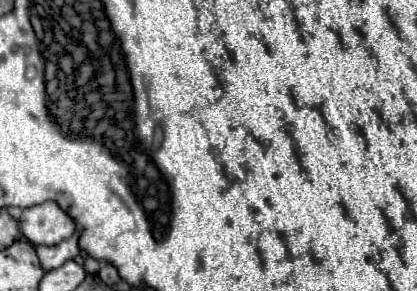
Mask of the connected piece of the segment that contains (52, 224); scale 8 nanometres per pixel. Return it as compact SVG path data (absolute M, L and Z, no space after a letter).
M42 202L22 212L22 234L34 244L54 246L64 238L72 236L76 230L76 222L56 204L56 202Z

